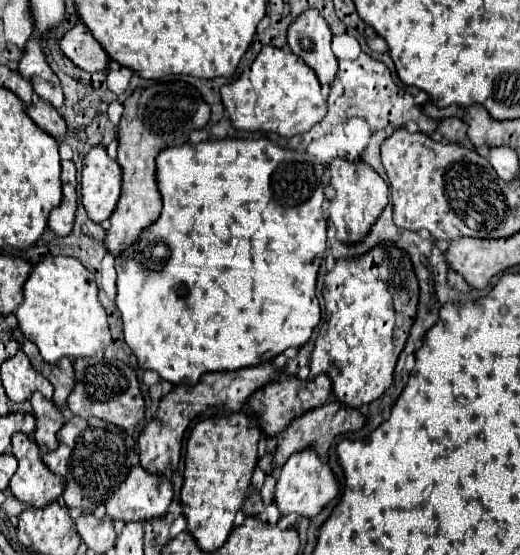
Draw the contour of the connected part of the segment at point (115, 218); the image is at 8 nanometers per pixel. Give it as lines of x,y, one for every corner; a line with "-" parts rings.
183,81
155,83
145,89
135,89
123,103
123,115
119,123
119,149
117,163
123,171
121,199
109,217
109,229
105,235
105,247
113,257
119,257
131,247
145,227
149,227
161,213
161,193
155,181
155,157
159,151
171,145
183,145
189,141
189,133
203,129
209,121
209,107
201,99
199,91

